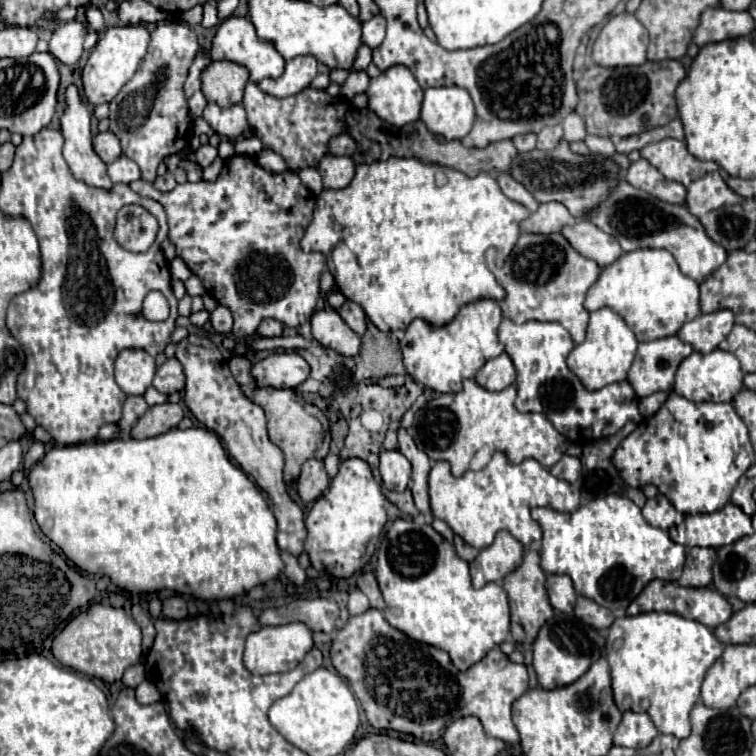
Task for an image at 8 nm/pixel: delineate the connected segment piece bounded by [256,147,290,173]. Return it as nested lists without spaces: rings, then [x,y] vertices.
[[[262,149],[260,153],[258,153],[258,163],[260,163],[260,167],[264,167],[266,171],[272,171],[272,173],[284,173],[284,171],[290,171],[288,169],[288,165],[286,165],[286,161],[280,157],[280,155],[276,155],[272,149]]]

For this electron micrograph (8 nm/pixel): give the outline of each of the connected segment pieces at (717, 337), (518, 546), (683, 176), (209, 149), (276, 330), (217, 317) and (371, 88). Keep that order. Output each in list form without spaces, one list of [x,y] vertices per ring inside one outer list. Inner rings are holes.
[[[720,309],[714,313],[702,313],[696,319],[684,323],[684,327],[678,331],[678,339],[692,345],[698,353],[710,353],[714,351],[720,341],[726,339],[734,325],[734,315],[728,309]]]
[[[500,531],[494,543],[480,551],[480,555],[470,563],[470,575],[476,589],[486,583],[502,581],[508,573],[516,571],[522,565],[526,547],[514,539],[508,531]]]
[[[662,139],[648,143],[640,155],[654,165],[666,179],[676,179],[682,185],[704,177],[710,171],[720,171],[714,161],[700,161],[686,151],[686,143],[678,139]]]
[[[200,145],[200,149],[196,151],[196,161],[202,165],[202,167],[208,167],[214,157],[218,155],[218,149],[212,147],[212,145]]]
[[[264,319],[258,327],[258,335],[262,335],[262,337],[280,337],[282,329],[284,327],[276,319]]]
[[[218,305],[218,307],[212,311],[210,323],[214,325],[214,329],[216,329],[218,333],[228,335],[228,333],[232,331],[232,315],[230,315],[230,311],[228,311],[226,307],[222,307],[222,305]]]
[[[394,65],[370,79],[366,95],[368,107],[394,127],[402,127],[420,117],[424,91],[404,65]]]

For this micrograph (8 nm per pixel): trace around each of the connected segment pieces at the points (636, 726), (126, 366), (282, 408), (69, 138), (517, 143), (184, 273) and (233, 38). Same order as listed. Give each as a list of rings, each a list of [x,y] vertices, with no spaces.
[[[626,711],[622,715],[622,723],[616,729],[614,735],[614,745],[622,745],[622,747],[648,747],[648,743],[652,743],[652,739],[658,735],[652,719],[644,713],[634,713],[634,711]]]
[[[128,349],[122,351],[116,359],[116,383],[126,395],[144,395],[152,385],[152,377],[156,373],[154,357],[146,351]]]
[[[232,357],[228,361],[230,365],[230,371],[234,375],[234,379],[238,381],[242,393],[256,405],[260,405],[268,417],[268,435],[270,435],[270,441],[274,445],[278,445],[284,453],[284,477],[286,477],[286,483],[298,479],[300,475],[300,467],[304,463],[304,459],[312,459],[312,457],[324,457],[324,453],[328,451],[326,445],[324,445],[324,427],[322,423],[318,421],[316,417],[316,409],[312,405],[308,405],[296,391],[292,389],[272,389],[272,387],[266,387],[266,389],[258,389],[254,385],[254,379],[250,375],[250,361],[244,359],[244,357]]]
[[[70,85],[70,87],[66,89],[66,103],[68,103],[68,107],[66,107],[66,111],[64,111],[62,119],[60,119],[60,123],[62,123],[62,135],[64,135],[64,139],[66,139],[66,143],[64,143],[64,159],[66,159],[66,163],[68,163],[70,171],[72,171],[72,175],[74,175],[78,181],[82,181],[82,183],[86,183],[86,185],[90,185],[90,187],[96,187],[96,189],[110,191],[110,189],[114,187],[114,183],[112,183],[112,181],[108,179],[108,175],[106,175],[106,165],[104,165],[104,161],[102,161],[102,159],[94,153],[94,149],[92,149],[90,113],[88,113],[86,105],[82,105],[80,95],[78,95],[78,89],[76,89],[74,85]]]
[[[528,133],[528,135],[518,135],[514,141],[514,147],[518,151],[532,151],[536,147],[536,135],[534,133]]]
[[[174,259],[174,261],[170,261],[170,275],[172,275],[172,279],[180,279],[180,281],[186,281],[192,273],[188,271],[188,267],[186,267],[186,263],[182,261],[182,259]]]
[[[228,17],[224,19],[218,29],[216,29],[216,35],[212,39],[212,49],[210,49],[210,57],[214,61],[222,61],[222,59],[228,59],[228,61],[234,61],[238,65],[244,65],[248,71],[250,71],[250,81],[258,83],[266,77],[280,77],[282,71],[284,71],[284,59],[282,55],[276,51],[276,47],[270,43],[270,41],[262,41],[258,35],[256,35],[256,29],[252,25],[250,19],[246,17]]]

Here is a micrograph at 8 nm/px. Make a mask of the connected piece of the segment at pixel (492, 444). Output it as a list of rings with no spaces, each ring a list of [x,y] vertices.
[[[466,379],[464,381],[464,389],[460,393],[454,395],[436,395],[434,399],[430,399],[414,417],[414,425],[408,429],[408,433],[412,435],[416,447],[420,451],[424,451],[432,461],[448,461],[452,467],[452,475],[460,477],[462,473],[468,471],[468,463],[472,459],[472,455],[480,449],[480,447],[490,447],[492,451],[504,451],[508,455],[508,459],[512,463],[520,463],[528,457],[536,459],[542,467],[552,467],[554,463],[558,463],[562,459],[562,455],[568,449],[568,441],[564,435],[560,435],[552,423],[548,421],[548,417],[544,413],[520,413],[514,407],[514,397],[516,397],[516,387],[510,385],[502,391],[488,391],[484,387],[480,387],[474,379]]]

